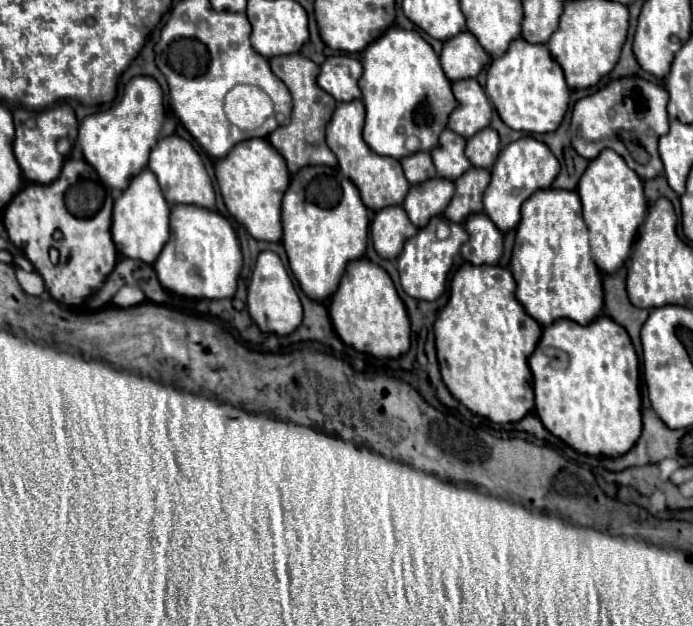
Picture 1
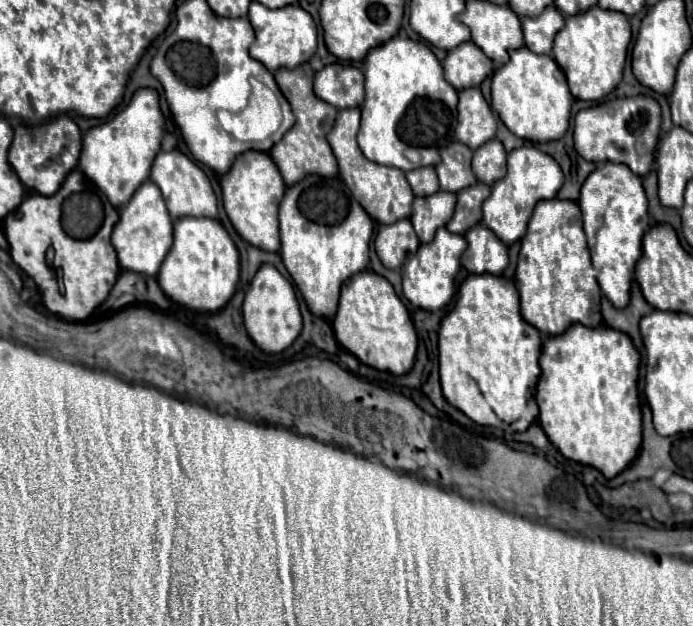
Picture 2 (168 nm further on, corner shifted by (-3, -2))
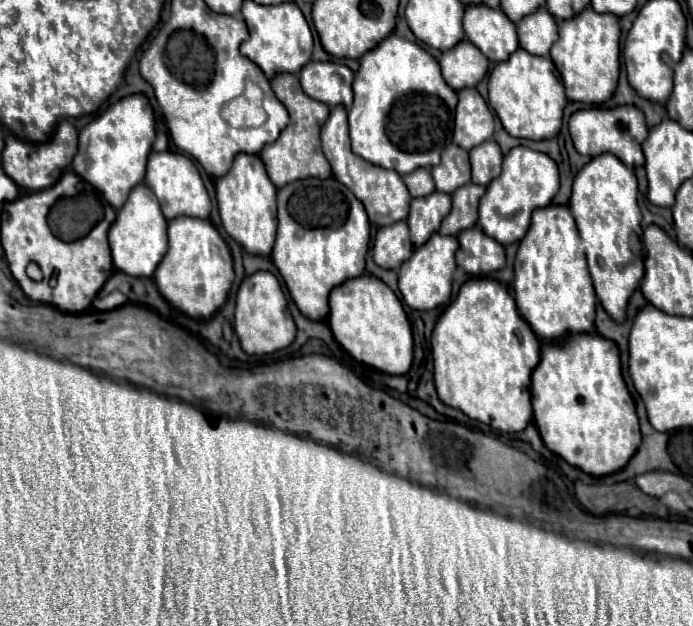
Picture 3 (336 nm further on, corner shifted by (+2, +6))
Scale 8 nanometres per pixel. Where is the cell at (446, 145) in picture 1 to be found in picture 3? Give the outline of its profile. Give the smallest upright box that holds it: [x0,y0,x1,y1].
[431,144,471,194]

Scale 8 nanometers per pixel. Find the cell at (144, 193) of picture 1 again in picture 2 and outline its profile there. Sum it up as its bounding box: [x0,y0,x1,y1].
[112,182,172,276]

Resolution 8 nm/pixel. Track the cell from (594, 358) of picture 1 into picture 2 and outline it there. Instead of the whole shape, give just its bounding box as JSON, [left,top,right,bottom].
[536,324,642,478]

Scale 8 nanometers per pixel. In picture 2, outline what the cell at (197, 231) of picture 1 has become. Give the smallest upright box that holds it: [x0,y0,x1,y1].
[156,216,238,312]

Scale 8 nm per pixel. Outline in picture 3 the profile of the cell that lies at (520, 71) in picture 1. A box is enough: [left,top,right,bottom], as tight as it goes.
[489,48,567,140]

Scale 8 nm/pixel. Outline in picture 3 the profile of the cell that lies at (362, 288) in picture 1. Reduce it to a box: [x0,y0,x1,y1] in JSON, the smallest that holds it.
[329,274,413,374]

